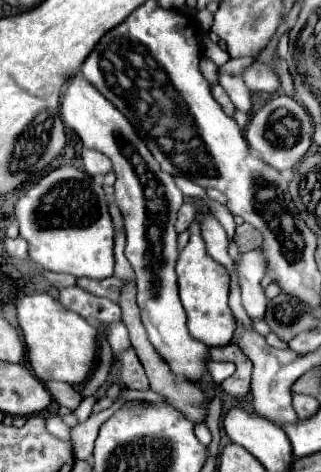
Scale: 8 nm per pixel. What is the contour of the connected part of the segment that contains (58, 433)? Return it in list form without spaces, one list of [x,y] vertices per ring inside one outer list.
[[[56,415],[56,417],[48,417],[46,419],[46,431],[58,439],[70,439],[70,427],[62,423],[62,419]]]

